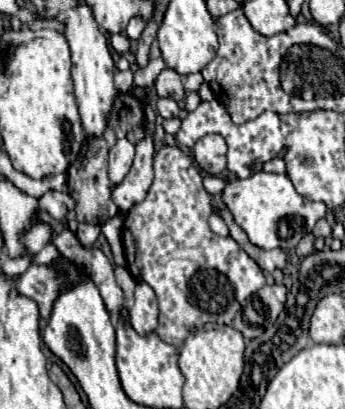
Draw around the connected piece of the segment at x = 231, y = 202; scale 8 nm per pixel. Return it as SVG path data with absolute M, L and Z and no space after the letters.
M263 170L255 172L251 178L235 178L229 182L223 190L223 202L231 210L237 226L241 226L249 240L263 250L295 248L301 238L313 230L315 222L327 216L327 204L297 194L287 174L267 174Z

